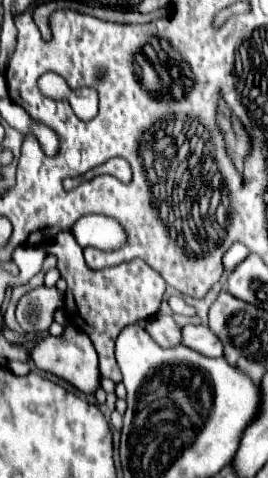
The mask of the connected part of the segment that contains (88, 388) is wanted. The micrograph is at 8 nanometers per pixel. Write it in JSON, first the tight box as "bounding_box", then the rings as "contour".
{"bounding_box":[32,325,100,395],"contour":[[[66,325],[64,333],[60,337],[44,337],[34,349],[32,349],[32,359],[36,363],[38,369],[48,371],[64,381],[68,381],[70,385],[74,385],[76,389],[80,389],[82,393],[94,395],[96,389],[100,387],[100,369],[98,369],[98,353],[90,341],[90,337],[86,337],[86,333],[82,333],[80,329],[76,329],[74,325]]]}

